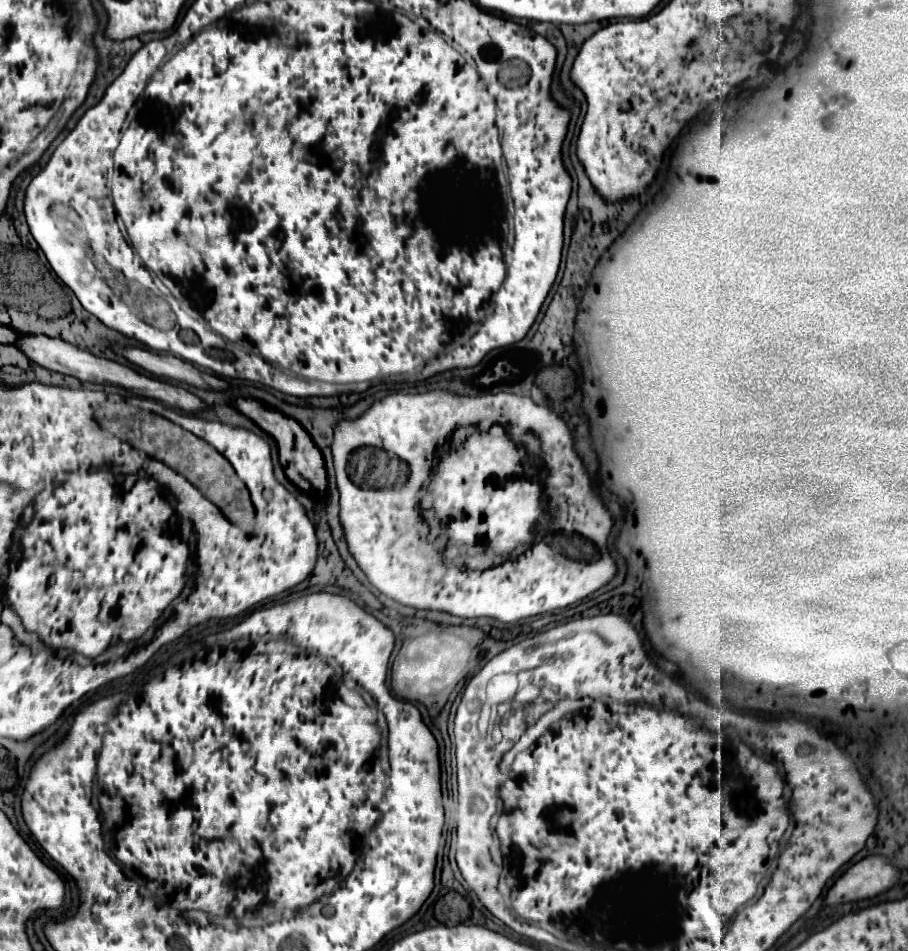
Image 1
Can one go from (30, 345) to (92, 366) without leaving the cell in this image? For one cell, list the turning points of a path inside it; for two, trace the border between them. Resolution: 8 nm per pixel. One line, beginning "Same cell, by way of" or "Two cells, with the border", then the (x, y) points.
Same cell, by way of (31, 344), (73, 360)

